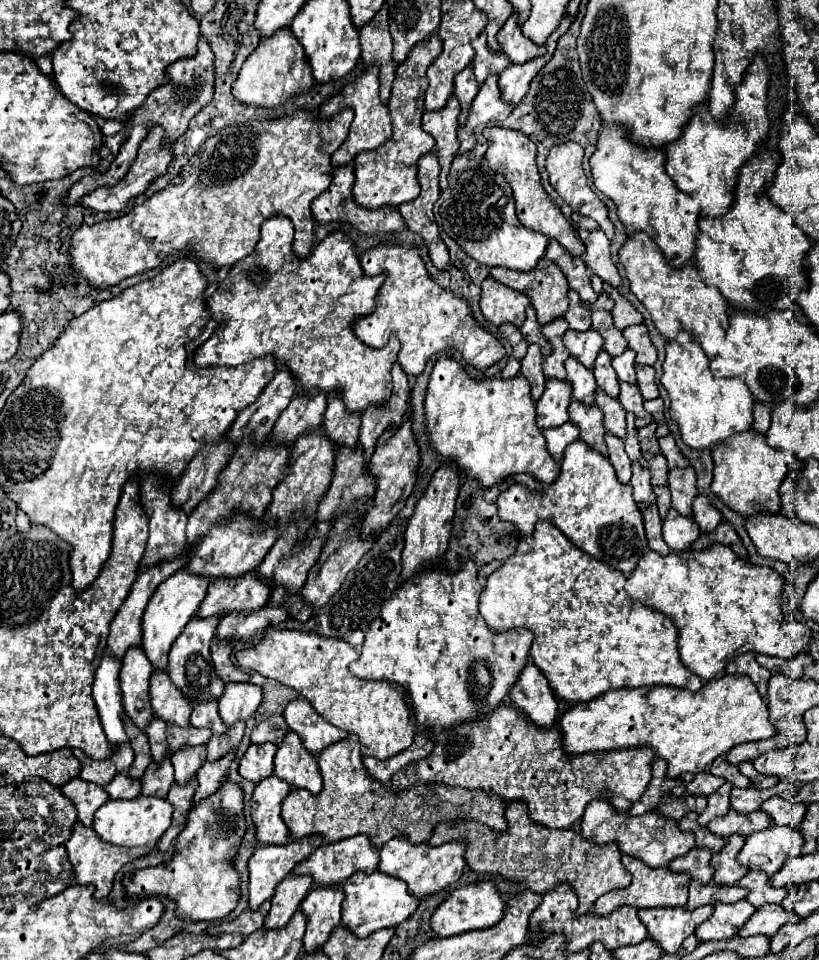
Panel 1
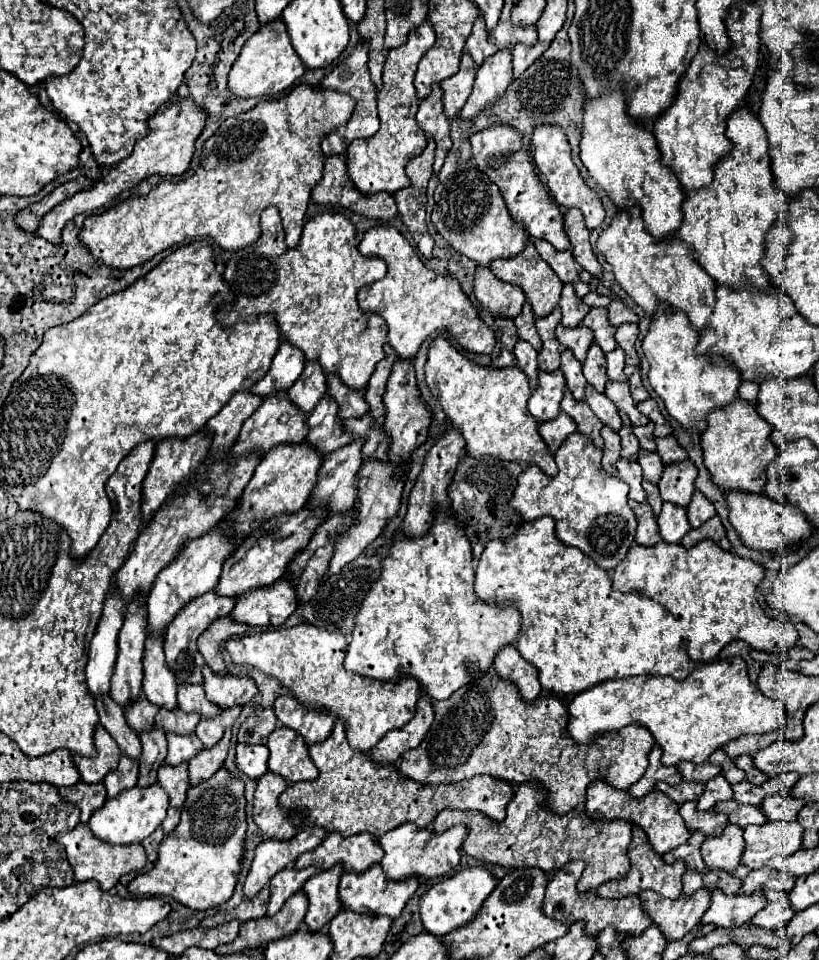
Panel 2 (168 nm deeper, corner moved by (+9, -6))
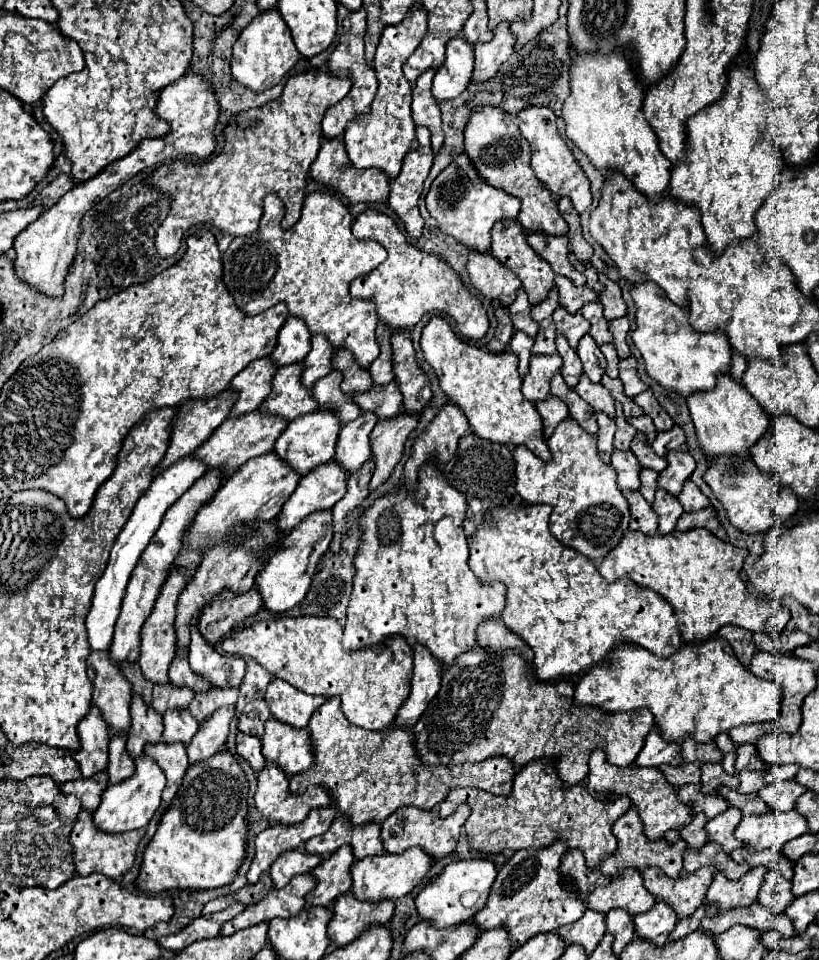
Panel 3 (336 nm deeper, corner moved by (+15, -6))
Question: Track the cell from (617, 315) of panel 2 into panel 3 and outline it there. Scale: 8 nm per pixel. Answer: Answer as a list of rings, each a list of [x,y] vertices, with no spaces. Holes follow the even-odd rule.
[[[605,278],[603,284],[605,284],[605,290],[599,294],[599,302],[605,308],[603,310],[605,318],[607,320],[615,320],[615,318],[625,316],[627,314],[627,306],[625,306],[625,300],[621,296],[621,288],[613,280],[609,280],[609,278]]]

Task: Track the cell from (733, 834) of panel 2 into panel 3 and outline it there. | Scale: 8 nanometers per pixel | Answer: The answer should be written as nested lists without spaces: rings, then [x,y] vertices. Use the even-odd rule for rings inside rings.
[[[727,808],[725,812],[721,812],[719,816],[715,816],[713,820],[707,822],[707,838],[717,842],[719,846],[723,846],[725,852],[733,852],[735,848],[741,846],[741,842],[737,842],[735,838],[735,828],[741,820],[741,812],[737,808]]]

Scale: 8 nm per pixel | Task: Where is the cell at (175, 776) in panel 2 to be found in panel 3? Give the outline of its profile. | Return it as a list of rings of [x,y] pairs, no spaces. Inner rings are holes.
[[[159,742],[157,746],[145,746],[145,754],[155,758],[159,768],[167,776],[167,786],[163,790],[163,802],[161,802],[161,806],[167,808],[171,804],[177,788],[181,786],[185,770],[189,768],[189,758],[185,754],[185,746],[181,746],[181,744],[169,746],[165,742]]]

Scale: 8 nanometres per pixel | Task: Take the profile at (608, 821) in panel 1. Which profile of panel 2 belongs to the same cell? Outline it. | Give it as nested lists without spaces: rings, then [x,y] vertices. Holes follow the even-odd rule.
[[[595,780],[595,784],[591,784],[587,788],[587,802],[585,802],[585,812],[587,816],[591,816],[593,820],[607,820],[607,822],[613,822],[613,820],[627,820],[631,822],[633,826],[639,826],[643,828],[643,832],[647,834],[647,840],[651,844],[651,848],[663,856],[667,852],[671,852],[673,848],[681,846],[683,842],[689,840],[691,832],[687,830],[683,818],[679,816],[679,806],[669,800],[665,794],[661,794],[659,790],[651,790],[647,794],[647,798],[643,798],[641,802],[639,800],[633,800],[629,798],[627,792],[623,790],[617,790],[617,788],[611,788],[607,782],[603,780]]]

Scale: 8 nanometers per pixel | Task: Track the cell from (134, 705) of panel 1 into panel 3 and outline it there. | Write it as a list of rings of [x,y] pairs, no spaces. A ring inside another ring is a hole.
[[[207,470],[205,476],[201,476],[165,512],[161,526],[157,528],[149,546],[143,550],[143,554],[141,554],[141,558],[139,558],[139,562],[137,562],[137,566],[131,574],[131,580],[127,584],[125,598],[123,598],[123,604],[121,604],[121,614],[119,614],[117,624],[115,624],[115,636],[113,636],[113,642],[111,642],[111,648],[109,648],[111,658],[115,662],[123,662],[123,660],[135,662],[139,658],[139,630],[141,630],[143,622],[147,620],[147,616],[151,614],[155,600],[157,600],[157,594],[161,592],[161,586],[167,580],[169,566],[173,566],[173,560],[181,550],[181,534],[185,534],[185,522],[189,522],[189,518],[193,518],[193,510],[197,510],[197,506],[201,506],[201,502],[205,502],[205,498],[209,498],[209,494],[213,494],[213,490],[217,490],[217,486],[221,486],[221,484],[223,484],[221,474],[217,474],[217,470]]]

